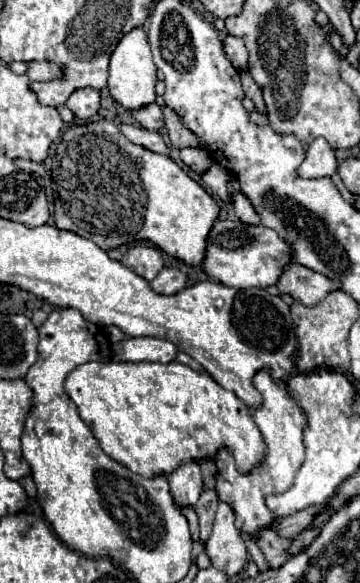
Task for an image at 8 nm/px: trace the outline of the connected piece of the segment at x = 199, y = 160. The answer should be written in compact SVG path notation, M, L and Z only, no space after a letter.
M194 147L180 149L180 159L198 175L204 175L208 171L208 167L212 165L210 155L204 149L194 149Z

